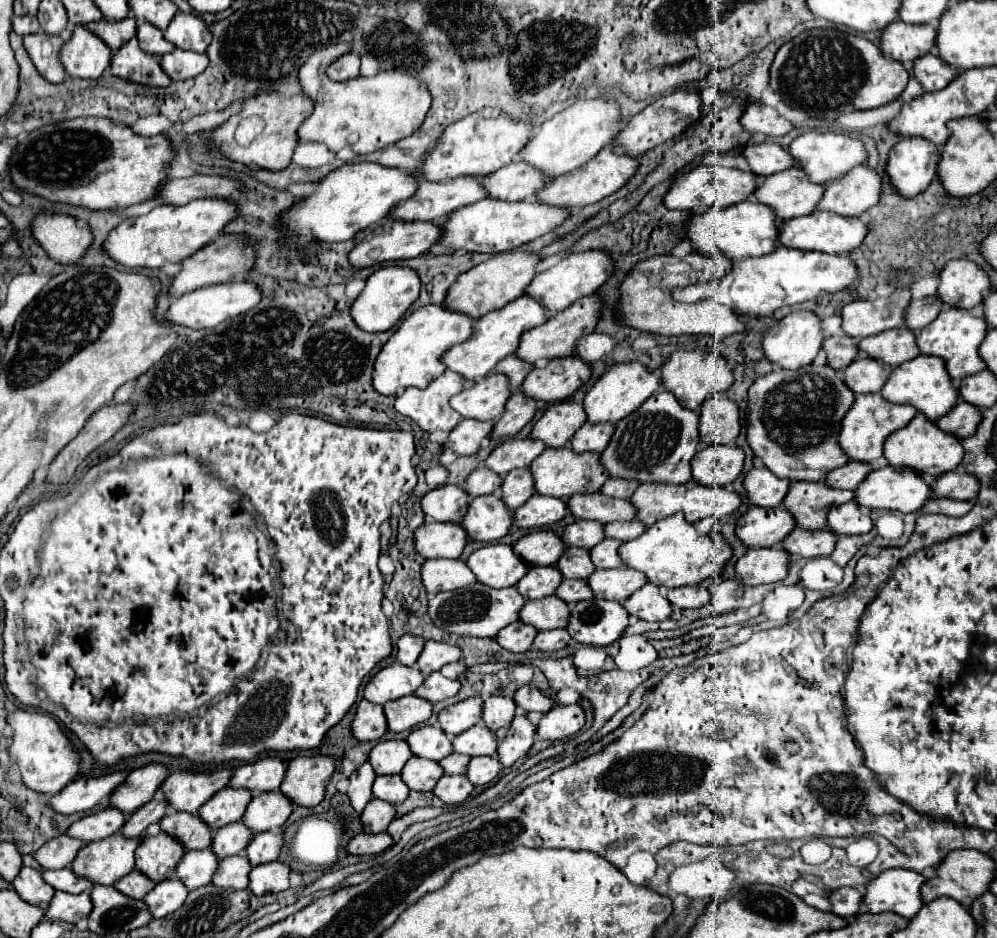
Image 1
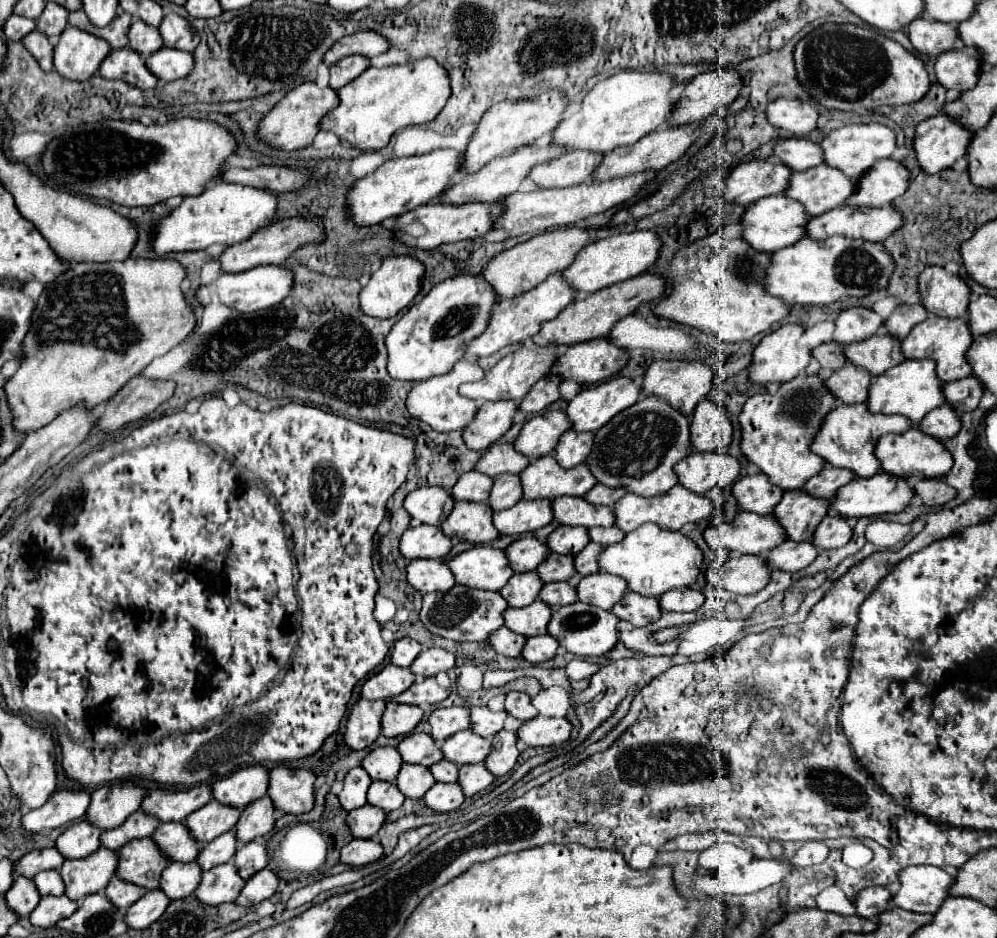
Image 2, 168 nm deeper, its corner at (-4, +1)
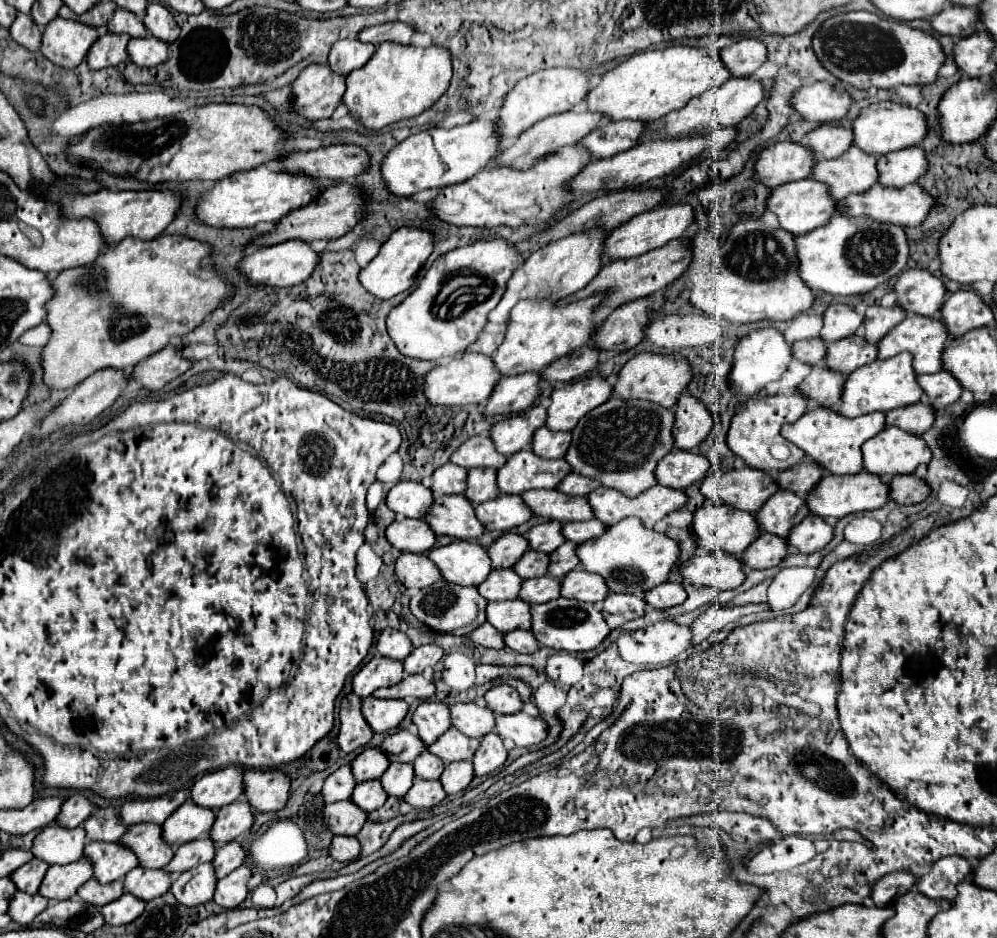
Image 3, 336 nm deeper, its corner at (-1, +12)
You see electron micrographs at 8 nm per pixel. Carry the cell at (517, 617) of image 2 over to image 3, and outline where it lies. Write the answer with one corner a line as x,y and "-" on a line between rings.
517,600
507,602
489,602
487,604
487,622
491,622
501,632
511,632
517,628
529,630
531,628
531,606

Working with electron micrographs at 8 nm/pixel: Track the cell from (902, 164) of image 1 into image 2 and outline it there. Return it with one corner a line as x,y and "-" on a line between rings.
946,113
924,119
916,129
914,151
926,173
938,173
952,167
956,159
966,155
972,133
958,119

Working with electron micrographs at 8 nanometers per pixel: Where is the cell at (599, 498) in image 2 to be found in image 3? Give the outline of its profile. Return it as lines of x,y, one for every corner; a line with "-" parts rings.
571,472
561,480
561,484
557,488
563,490
565,494
569,494
569,496
587,496
591,490
597,490
599,486
601,484
595,482
593,478
583,478
581,474

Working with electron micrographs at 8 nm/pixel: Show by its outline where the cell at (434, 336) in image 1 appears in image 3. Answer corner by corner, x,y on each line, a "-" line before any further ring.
481,240
437,258
421,284
387,318
387,332
397,350
407,358
431,362
465,352
477,340
487,322
487,314
499,304
513,270
521,262
521,252
505,240

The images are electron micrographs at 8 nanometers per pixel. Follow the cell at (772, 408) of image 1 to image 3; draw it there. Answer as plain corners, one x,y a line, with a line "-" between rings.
791,390
791,394
775,394
775,396
761,396
761,398
747,398
741,410
733,416
731,428
727,432
727,446
741,456
747,466
763,470
763,472
779,472
789,470
791,466
803,460
803,452
795,448
781,436
781,426
787,422
795,422
799,416
807,412
807,398
799,394
799,390

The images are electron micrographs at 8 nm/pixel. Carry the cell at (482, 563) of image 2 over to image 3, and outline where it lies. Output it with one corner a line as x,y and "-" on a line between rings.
455,540
447,546
429,550
427,556
437,564
447,582
461,586
479,586
487,580
487,574
491,574
487,548
477,542

